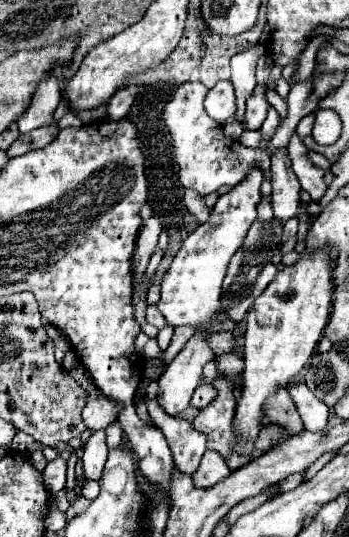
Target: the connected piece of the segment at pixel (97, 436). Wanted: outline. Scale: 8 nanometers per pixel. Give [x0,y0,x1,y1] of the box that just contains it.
[83,430,107,480]

